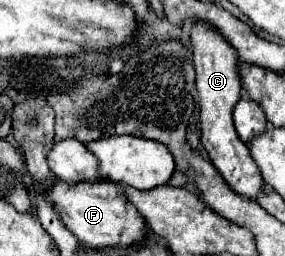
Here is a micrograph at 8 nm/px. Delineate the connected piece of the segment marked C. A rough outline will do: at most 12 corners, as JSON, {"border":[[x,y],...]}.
{"border":[[193,23],[201,143],[227,185],[247,199],[265,181],[233,129],[239,57]]}

